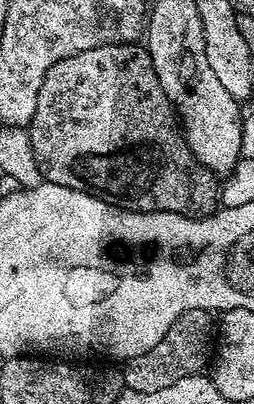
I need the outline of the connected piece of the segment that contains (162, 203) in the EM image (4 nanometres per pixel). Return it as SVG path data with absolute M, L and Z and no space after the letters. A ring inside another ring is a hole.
M113 42L58 60L46 72L42 88L38 88L38 105L26 129L45 182L86 192L124 210L174 212L187 218L202 218L217 209L221 179L190 152L176 108L166 96L143 45Z

